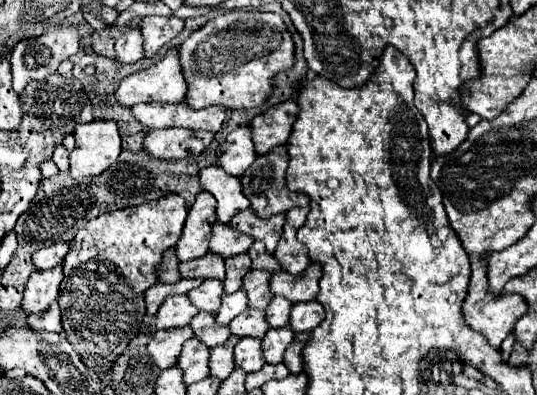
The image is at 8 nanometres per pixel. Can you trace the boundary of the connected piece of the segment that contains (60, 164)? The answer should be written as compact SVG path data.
M59 145L59 147L55 149L55 153L53 153L53 163L57 165L59 171L67 171L67 169L69 169L69 153L67 153L67 149L65 149L63 145Z

